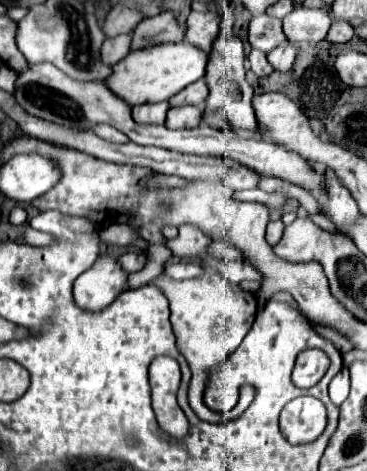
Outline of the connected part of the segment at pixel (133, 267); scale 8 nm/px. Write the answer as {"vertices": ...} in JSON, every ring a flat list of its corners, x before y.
{"vertices":[[127,252,123,256,119,256,119,266,123,266,123,270,127,274,131,272,139,272,147,262,147,256,143,252]]}

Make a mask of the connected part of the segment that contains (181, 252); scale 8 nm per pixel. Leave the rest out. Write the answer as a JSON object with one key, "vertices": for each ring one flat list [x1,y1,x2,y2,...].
{"vertices":[[179,226,179,234,173,240,165,240,165,246,171,250,173,256,179,258,191,258,191,256,201,256,211,244,209,238,205,238,195,226]]}

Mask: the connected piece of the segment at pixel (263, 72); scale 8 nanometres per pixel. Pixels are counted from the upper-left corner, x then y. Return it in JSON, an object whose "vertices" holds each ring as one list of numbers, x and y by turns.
{"vertices":[[251,50,251,54,247,56,249,60,249,68,251,72,257,76,257,78,263,78,263,76,269,76,273,72,271,64,267,62,265,58,265,52,259,52,259,50]]}

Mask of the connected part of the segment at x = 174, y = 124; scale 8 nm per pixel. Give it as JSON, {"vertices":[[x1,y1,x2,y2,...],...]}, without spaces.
{"vertices":[[183,106,171,108,167,112,167,128,195,128,201,124,201,108,199,106]]}

